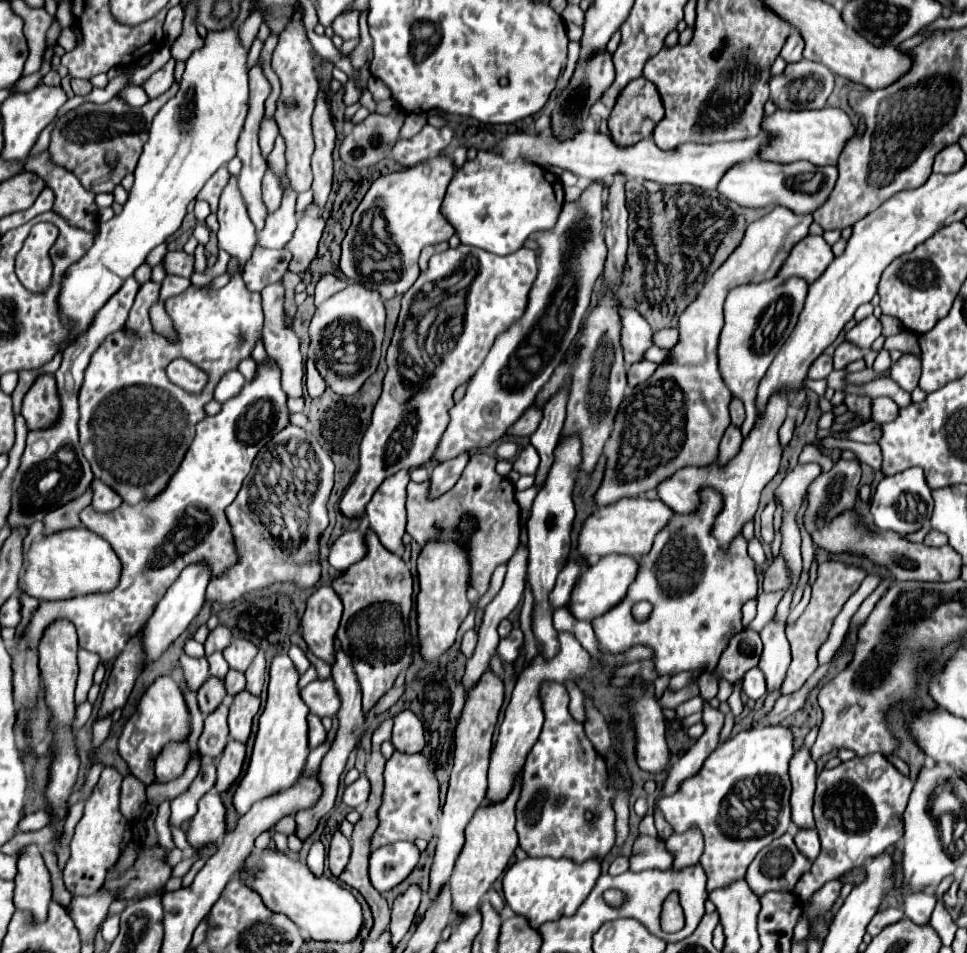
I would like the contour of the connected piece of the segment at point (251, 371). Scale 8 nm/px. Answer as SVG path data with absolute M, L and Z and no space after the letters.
M251 356L243 358L243 362L239 362L239 366L237 366L237 370L247 378L247 382L253 380L253 376L255 376L255 368L257 368L257 364L255 364L255 360L253 360Z

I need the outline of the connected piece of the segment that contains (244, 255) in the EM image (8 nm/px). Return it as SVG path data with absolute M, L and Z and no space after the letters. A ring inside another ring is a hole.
M237 178L229 180L229 184L223 190L223 196L219 200L217 238L219 238L219 248L225 250L231 258L235 258L239 262L237 274L241 274L245 262L253 254L257 236L255 236L255 226L247 216L243 198L239 196L239 188L235 188L235 180Z

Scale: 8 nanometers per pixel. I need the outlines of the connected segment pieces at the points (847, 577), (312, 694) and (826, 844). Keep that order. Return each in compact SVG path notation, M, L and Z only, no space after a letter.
M833 560L819 564L817 580L813 582L813 594L811 594L809 606L805 608L805 612L801 614L801 618L793 626L787 626L787 638L789 638L789 644L791 644L793 660L789 664L787 676L785 676L783 686L781 686L783 694L797 692L805 684L805 680L815 672L815 668L817 668L817 650L827 640L827 634L833 626L835 616L841 612L847 598L859 588L863 578L865 578L865 572L861 568L855 568L855 566L845 566L845 564L833 562Z
M331 678L311 682L301 690L301 698L309 706L309 710L317 716L335 718L341 708L341 698Z
M879 752L863 758L855 756L835 768L819 772L813 814L821 840L821 854L795 886L801 900L809 900L809 896L827 880L837 880L845 872L860 867L865 862L865 856L883 854L899 840L899 836L903 836L899 816L907 806L911 784L913 782L899 774L899 770L895 770L893 764Z

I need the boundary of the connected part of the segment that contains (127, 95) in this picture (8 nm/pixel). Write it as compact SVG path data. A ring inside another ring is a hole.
M127 86L127 88L123 88L123 90L119 92L119 96L121 96L127 104L131 104L131 106L143 106L143 104L149 102L147 92L145 92L143 88L139 88L139 86Z

